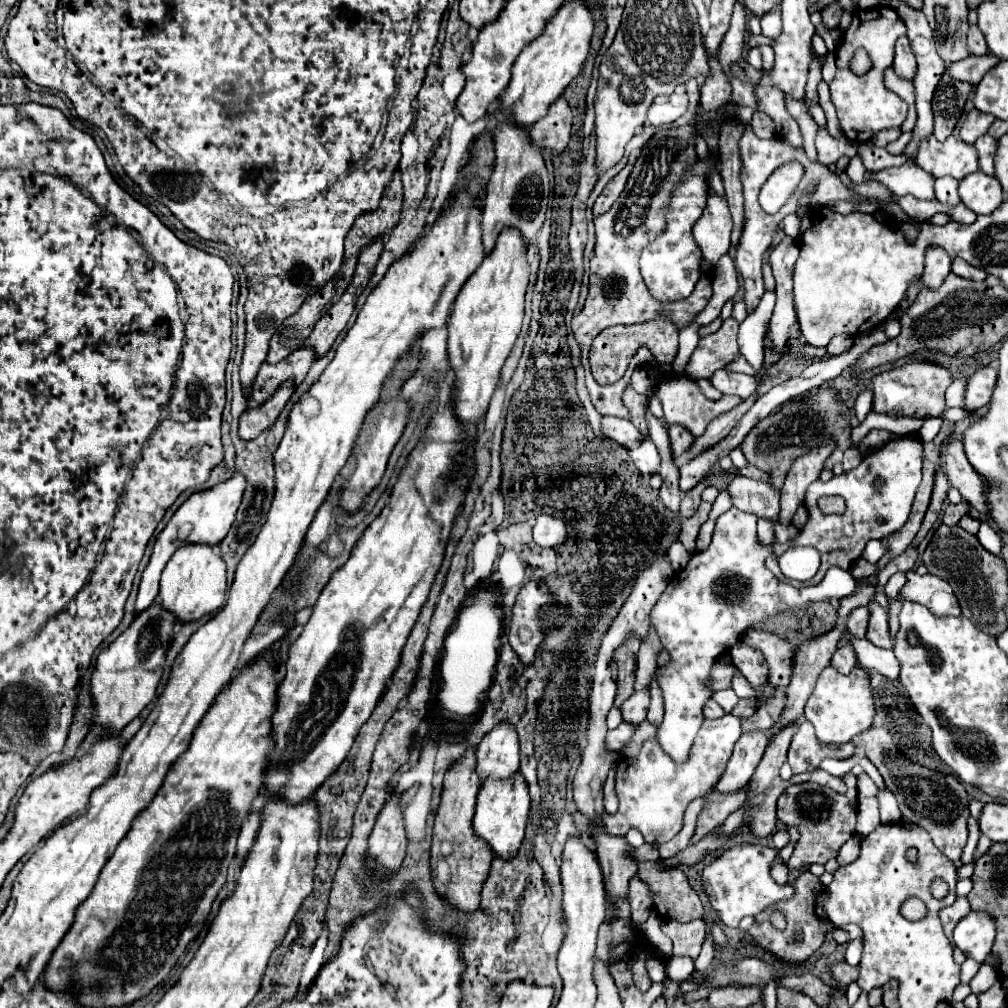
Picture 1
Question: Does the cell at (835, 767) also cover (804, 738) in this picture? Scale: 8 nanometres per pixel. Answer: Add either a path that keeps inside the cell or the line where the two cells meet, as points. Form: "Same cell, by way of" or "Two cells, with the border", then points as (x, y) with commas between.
Two cells, with the border (820, 769), (821, 763), (825, 759), (835, 758), (838, 760), (845, 760), (846, 758), (851, 758), (856, 753)

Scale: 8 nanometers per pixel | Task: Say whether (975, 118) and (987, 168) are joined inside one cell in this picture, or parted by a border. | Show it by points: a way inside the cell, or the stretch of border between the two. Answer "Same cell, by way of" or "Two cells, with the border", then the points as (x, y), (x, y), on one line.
Two cells, with the border (974, 145), (974, 142), (978, 140), (980, 136), (983, 136), (984, 134), (988, 133)

